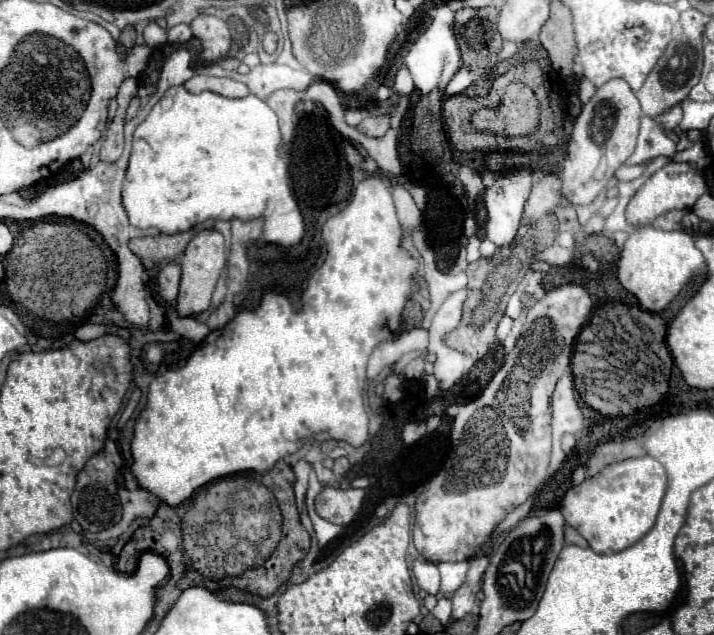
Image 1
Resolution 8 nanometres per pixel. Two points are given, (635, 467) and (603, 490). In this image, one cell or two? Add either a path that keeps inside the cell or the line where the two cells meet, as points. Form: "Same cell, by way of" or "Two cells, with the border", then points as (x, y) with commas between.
Same cell, by way of (624, 496)

